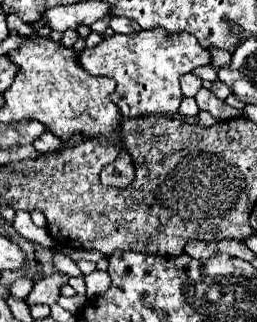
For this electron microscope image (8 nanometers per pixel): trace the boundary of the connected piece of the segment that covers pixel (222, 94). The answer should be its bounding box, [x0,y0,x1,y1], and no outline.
[204,80,232,100]

